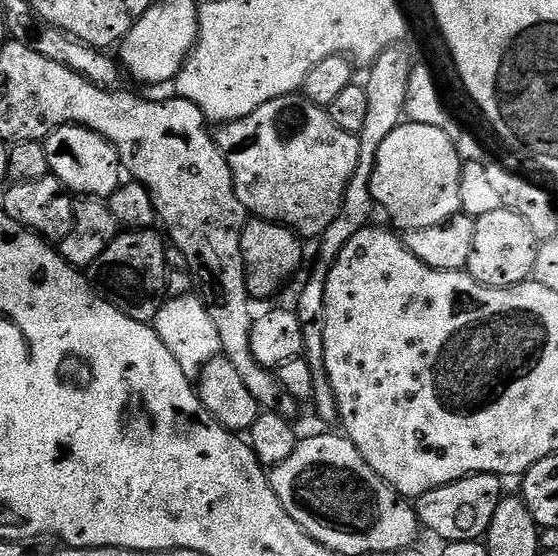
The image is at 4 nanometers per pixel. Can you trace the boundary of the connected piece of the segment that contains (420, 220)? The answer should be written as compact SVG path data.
M406 121L397 126L379 148L375 164L371 190L374 203L385 209L385 214L394 222L394 227L402 226L402 231L408 232L419 228L438 226L454 218L461 209L461 168L463 158L460 158L458 147L439 128L431 124L419 124Z

